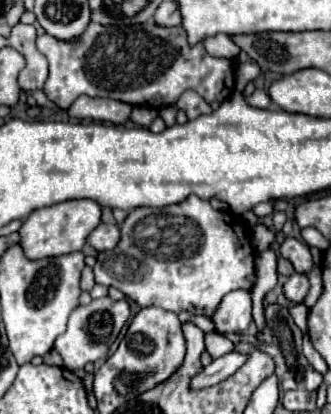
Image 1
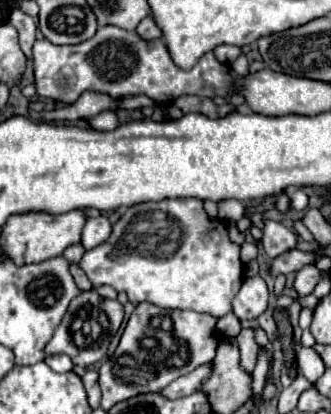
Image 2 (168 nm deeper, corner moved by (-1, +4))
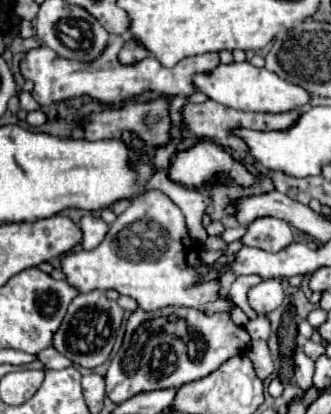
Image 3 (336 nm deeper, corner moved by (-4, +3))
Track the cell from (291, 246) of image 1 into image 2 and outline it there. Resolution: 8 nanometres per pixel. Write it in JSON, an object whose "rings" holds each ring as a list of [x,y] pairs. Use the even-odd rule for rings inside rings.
{"rings":[[[265,222],[265,228],[263,228],[263,246],[265,246],[265,252],[271,256],[271,258],[277,258],[293,248],[297,248],[297,234],[293,230],[289,230],[287,226],[283,226],[281,222]]]}

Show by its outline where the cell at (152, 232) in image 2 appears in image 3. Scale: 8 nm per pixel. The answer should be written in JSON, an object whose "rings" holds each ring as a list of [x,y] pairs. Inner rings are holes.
{"rings":[[[148,191],[130,201],[130,207],[122,215],[116,217],[116,221],[110,225],[110,231],[106,233],[104,241],[96,249],[90,249],[90,251],[82,249],[82,251],[64,255],[60,261],[60,269],[64,271],[66,281],[72,287],[76,287],[80,293],[90,293],[94,289],[100,289],[100,291],[116,289],[120,295],[134,297],[144,311],[156,311],[156,309],[170,307],[170,305],[194,307],[198,311],[230,311],[234,307],[234,303],[230,297],[228,299],[218,297],[218,281],[196,285],[194,279],[202,271],[222,267],[232,257],[220,257],[214,265],[204,265],[204,263],[200,263],[198,249],[200,247],[190,239],[190,235],[186,231],[186,221],[184,221],[182,211],[178,209],[178,205],[174,205],[170,201],[170,197],[166,197],[162,191]]]}

